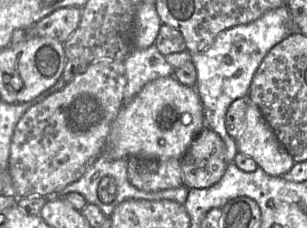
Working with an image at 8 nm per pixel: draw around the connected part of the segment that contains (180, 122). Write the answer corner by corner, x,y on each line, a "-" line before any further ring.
174,76
147,83
114,119
104,153
112,159
181,159
195,137
207,127
204,108
195,87
179,83

